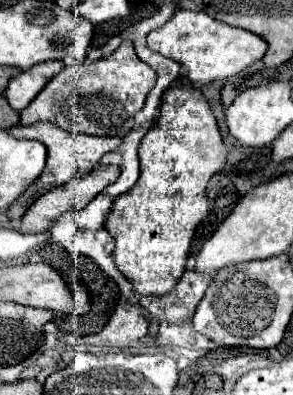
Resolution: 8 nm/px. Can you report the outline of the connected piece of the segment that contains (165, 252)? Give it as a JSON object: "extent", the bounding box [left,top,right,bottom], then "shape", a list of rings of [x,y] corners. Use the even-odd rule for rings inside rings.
{"extent":[104,80,228,296],"shape":[[[178,80],[172,88],[168,88],[168,92],[164,92],[160,116],[156,124],[148,130],[148,134],[142,138],[138,150],[140,178],[136,186],[116,198],[104,222],[104,228],[114,238],[114,264],[130,280],[136,292],[146,296],[164,296],[168,290],[174,290],[176,282],[184,274],[196,226],[205,221],[210,213],[210,202],[206,200],[208,180],[224,166],[226,154],[228,150],[220,138],[216,118],[206,98],[200,90],[194,90],[188,80]]]}

